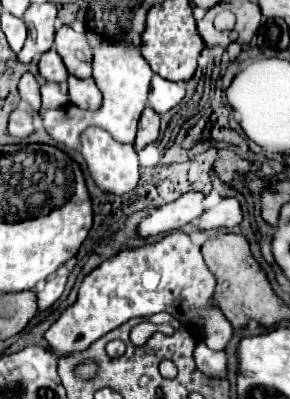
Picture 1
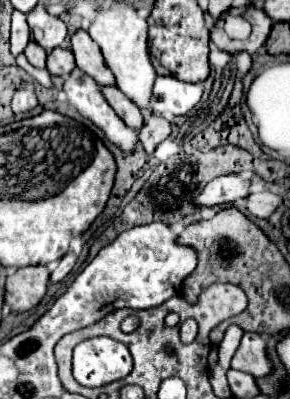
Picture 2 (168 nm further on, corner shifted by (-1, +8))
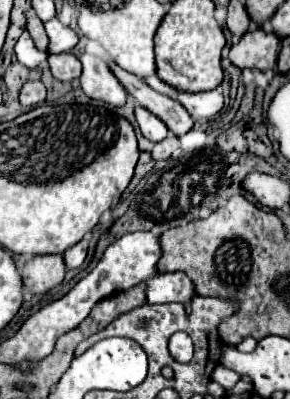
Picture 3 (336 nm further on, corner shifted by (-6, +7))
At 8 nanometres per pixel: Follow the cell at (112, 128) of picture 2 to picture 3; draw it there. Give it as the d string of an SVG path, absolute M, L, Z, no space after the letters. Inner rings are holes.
M84 53L80 61L82 61L80 87L86 93L86 97L108 103L112 107L124 107L128 95L122 89L122 85L116 81L116 77L110 73L108 63L88 53Z

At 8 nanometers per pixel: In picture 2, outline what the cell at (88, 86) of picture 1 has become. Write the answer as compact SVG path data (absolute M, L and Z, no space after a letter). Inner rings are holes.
M113 86L103 88L103 92L105 92L105 98L109 98L109 104L117 112L117 116L129 128L141 128L141 126L145 126L145 114L123 92L117 92L117 88L113 88Z

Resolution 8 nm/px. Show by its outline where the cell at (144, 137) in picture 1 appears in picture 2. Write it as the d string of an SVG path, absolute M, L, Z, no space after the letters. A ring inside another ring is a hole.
M153 114L153 116L147 120L145 128L141 128L139 140L141 140L143 150L145 150L147 154L151 154L151 152L157 148L159 142L163 142L165 138L169 138L169 134L171 134L171 124L169 124L165 118Z

